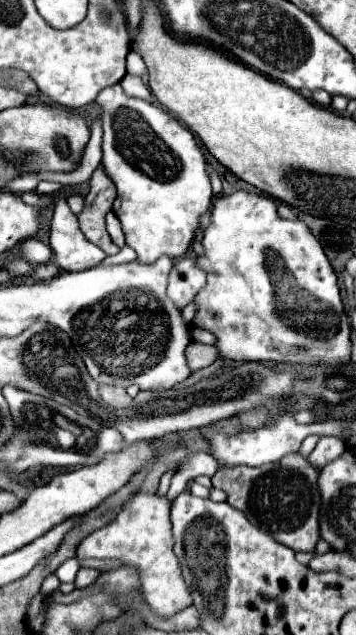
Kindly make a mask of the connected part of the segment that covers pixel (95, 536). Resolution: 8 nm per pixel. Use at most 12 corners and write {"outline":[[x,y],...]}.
{"outline":[[133,493],[77,557],[119,559],[169,619],[193,603],[173,553],[169,499]]}

